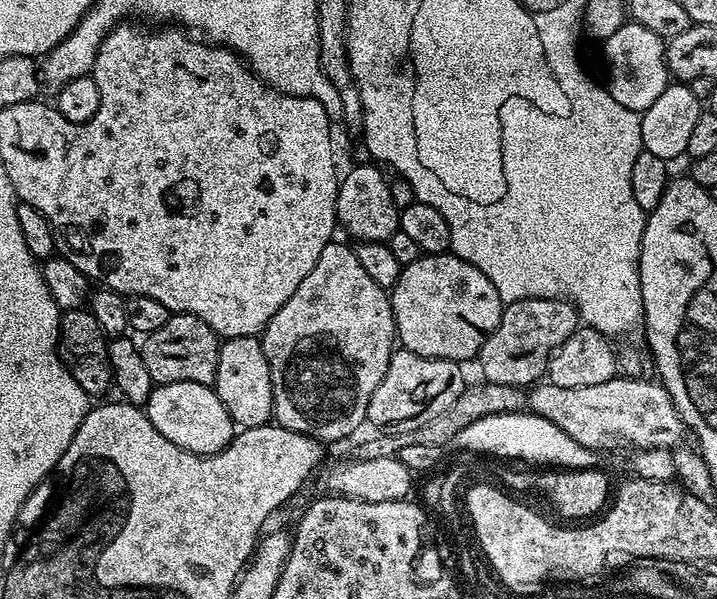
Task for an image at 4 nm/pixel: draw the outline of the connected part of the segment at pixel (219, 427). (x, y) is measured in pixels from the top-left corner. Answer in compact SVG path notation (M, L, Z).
M170 382L153 387L146 405L146 411L154 430L162 438L170 438L174 446L199 456L218 454L234 435L234 425L222 398L218 398L215 387L198 382Z

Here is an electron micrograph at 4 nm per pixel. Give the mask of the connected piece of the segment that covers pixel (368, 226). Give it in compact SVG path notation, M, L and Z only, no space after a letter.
M372 162L356 164L345 176L343 173L336 189L336 222L353 236L353 241L382 244L400 231L400 209L392 197L392 185L379 170Z

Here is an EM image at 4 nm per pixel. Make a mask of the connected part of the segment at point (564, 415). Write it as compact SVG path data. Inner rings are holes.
M620 374L598 386L554 386L540 382L527 393L526 408L529 413L540 415L558 426L579 445L599 450L614 447L616 440L625 440L636 450L671 450L686 436L684 423L670 394L663 384L652 378L632 380Z

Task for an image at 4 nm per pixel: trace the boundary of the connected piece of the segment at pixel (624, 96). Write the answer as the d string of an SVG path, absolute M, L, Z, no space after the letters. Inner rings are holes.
M625 22L610 38L602 41L604 48L604 64L608 67L606 87L618 106L626 106L626 110L634 110L643 114L666 90L670 83L668 59L664 56L666 41L654 30L646 30L646 26L638 26Z

